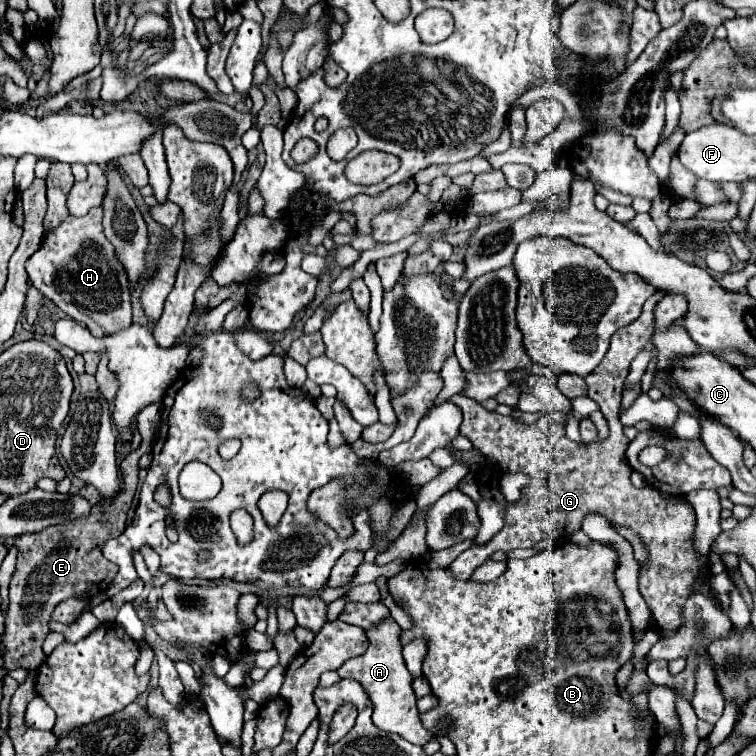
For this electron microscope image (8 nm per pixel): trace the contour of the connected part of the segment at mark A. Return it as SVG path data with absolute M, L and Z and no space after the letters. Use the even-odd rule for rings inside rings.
M387 616L383 618L375 628L365 630L367 636L367 652L359 658L351 658L349 662L345 662L337 672L341 678L351 678L357 680L365 692L369 694L371 702L373 702L373 724L385 732L395 732L399 736L403 736L405 740L425 746L429 740L433 740L433 734L423 728L421 720L419 720L419 710L415 706L415 692L411 688L411 672L405 666L403 654L401 654L401 628L399 624Z

